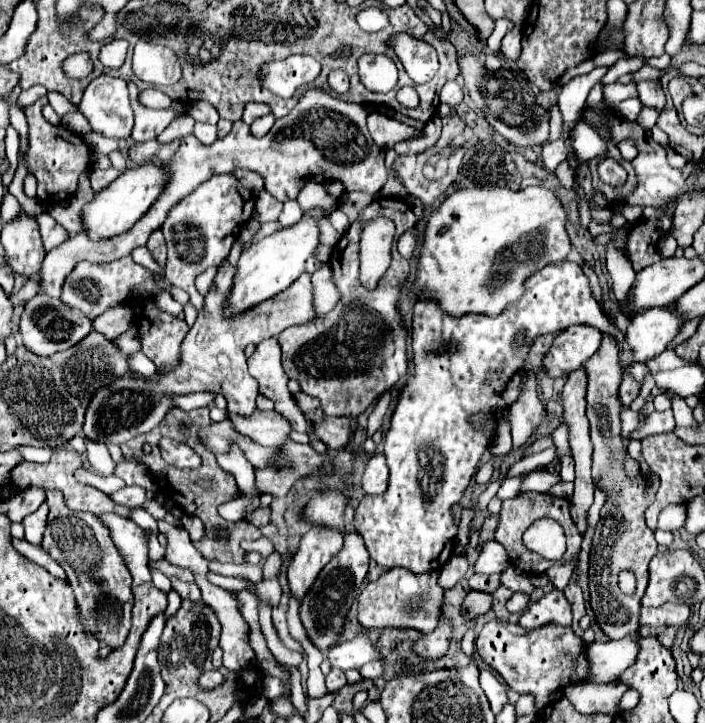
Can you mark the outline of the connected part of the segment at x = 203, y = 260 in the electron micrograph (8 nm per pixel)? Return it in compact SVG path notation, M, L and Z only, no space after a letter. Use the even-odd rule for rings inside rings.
M232 175L210 177L210 181L198 185L194 193L170 209L162 225L168 245L166 279L190 295L190 302L197 312L203 307L204 297L196 293L194 279L210 265L220 265L226 259L234 241L238 239L238 227L250 219L250 215L244 215L244 201L250 197L250 191L242 189Z

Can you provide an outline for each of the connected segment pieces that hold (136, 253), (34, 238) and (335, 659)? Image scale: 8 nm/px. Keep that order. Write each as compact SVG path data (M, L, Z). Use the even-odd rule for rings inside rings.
M137 247L131 252L132 259L142 265L143 267L149 269L150 271L159 274L162 278L165 277L165 268L160 267L150 255L148 249L143 247Z
M22 213L22 217L14 217L14 221L8 221L2 227L2 245L6 249L8 265L16 273L30 277L40 271L46 251L34 217Z
M356 637L350 641L342 641L340 645L334 645L328 651L328 659L332 667L348 671L348 669L360 669L362 665L372 661L380 661L382 653L368 637Z

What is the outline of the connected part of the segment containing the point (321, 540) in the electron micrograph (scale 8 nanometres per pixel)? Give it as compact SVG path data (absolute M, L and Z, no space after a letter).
M324 525L312 527L300 539L300 547L288 565L290 591L302 599L322 567L342 549L342 533Z

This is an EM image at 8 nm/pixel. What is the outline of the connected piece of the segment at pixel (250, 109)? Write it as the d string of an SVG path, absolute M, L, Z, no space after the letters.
M248 103L246 109L244 109L244 115L242 115L242 121L250 125L254 119L258 119L262 115L268 115L268 113L270 113L268 105L264 105L264 103Z

